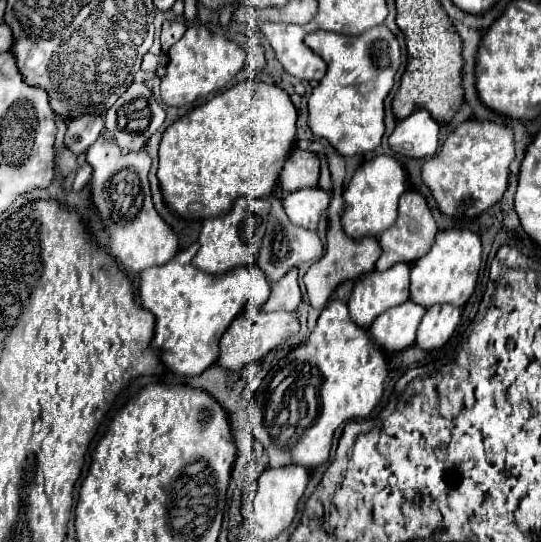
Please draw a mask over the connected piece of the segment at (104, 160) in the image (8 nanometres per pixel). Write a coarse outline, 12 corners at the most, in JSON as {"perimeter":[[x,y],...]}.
{"perimeter":[[101,133],[87,151],[93,203],[127,273],[171,261],[145,151]]}

